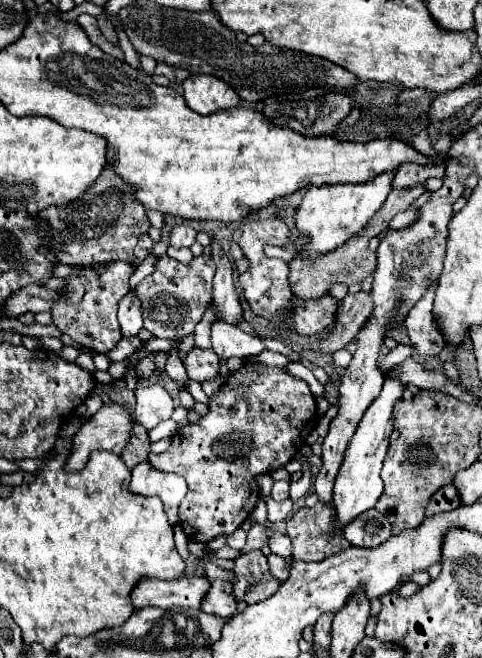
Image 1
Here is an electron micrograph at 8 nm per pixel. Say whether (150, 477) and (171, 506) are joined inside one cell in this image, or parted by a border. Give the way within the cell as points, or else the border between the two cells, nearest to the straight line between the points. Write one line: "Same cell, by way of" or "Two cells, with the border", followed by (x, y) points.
Same cell, by way of (164, 490)

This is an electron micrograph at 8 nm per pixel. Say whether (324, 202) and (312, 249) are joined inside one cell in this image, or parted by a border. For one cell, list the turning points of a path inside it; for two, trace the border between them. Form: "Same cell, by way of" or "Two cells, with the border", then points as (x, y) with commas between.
Same cell, by way of (322, 239)

